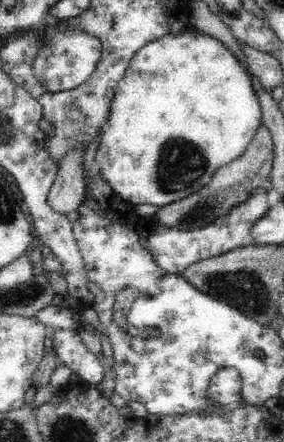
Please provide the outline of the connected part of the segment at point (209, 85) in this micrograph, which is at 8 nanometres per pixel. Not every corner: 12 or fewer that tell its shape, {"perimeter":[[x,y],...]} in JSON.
{"perimeter":[[194,29],[147,43],[94,157],[125,203],[199,191],[263,124]]}

